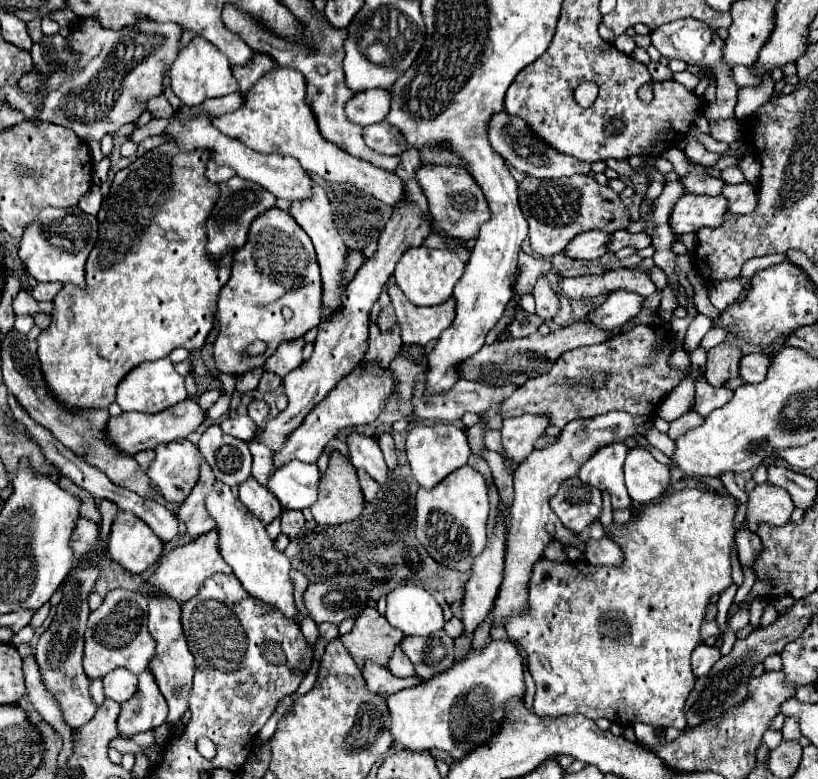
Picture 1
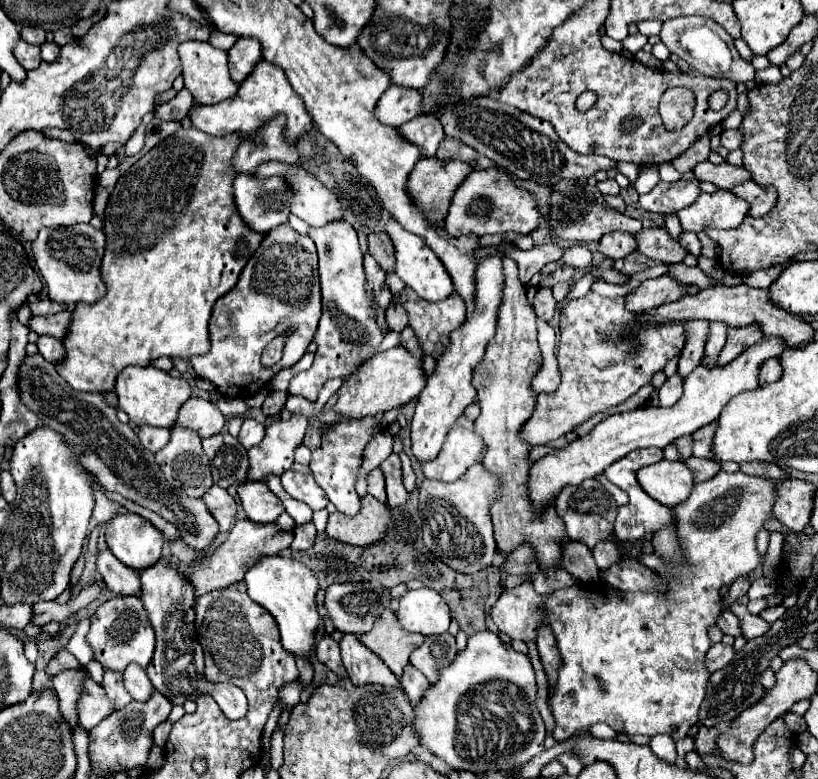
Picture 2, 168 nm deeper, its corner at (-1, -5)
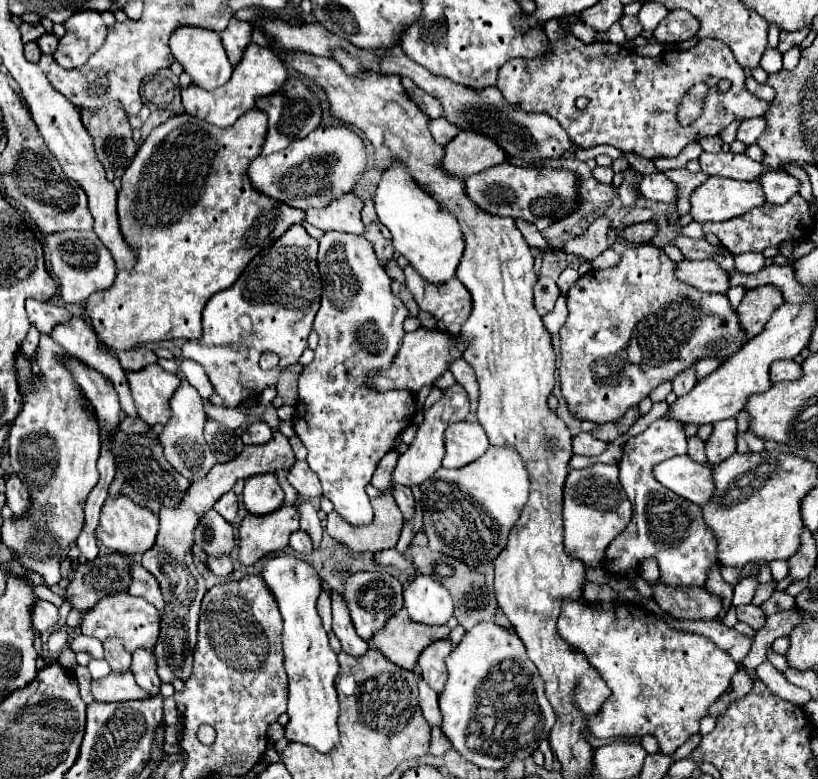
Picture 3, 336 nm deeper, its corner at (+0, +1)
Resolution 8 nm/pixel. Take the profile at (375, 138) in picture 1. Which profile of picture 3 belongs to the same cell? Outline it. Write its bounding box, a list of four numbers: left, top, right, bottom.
[428,118,458,146]

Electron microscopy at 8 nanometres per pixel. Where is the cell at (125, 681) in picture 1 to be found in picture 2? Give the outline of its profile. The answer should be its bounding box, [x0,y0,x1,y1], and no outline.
[123,664,155,702]

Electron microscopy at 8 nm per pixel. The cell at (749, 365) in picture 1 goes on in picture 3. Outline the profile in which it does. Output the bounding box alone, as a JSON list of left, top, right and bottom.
[770,360,800,382]

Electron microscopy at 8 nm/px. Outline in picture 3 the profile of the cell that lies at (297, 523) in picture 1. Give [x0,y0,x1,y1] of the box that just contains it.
[290,530,312,554]

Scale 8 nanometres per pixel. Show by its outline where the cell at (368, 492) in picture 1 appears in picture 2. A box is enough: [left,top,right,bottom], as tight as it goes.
[367,468,387,502]

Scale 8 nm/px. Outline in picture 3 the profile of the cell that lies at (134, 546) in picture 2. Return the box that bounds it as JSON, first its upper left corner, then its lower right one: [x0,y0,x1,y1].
[96,494,158,556]

